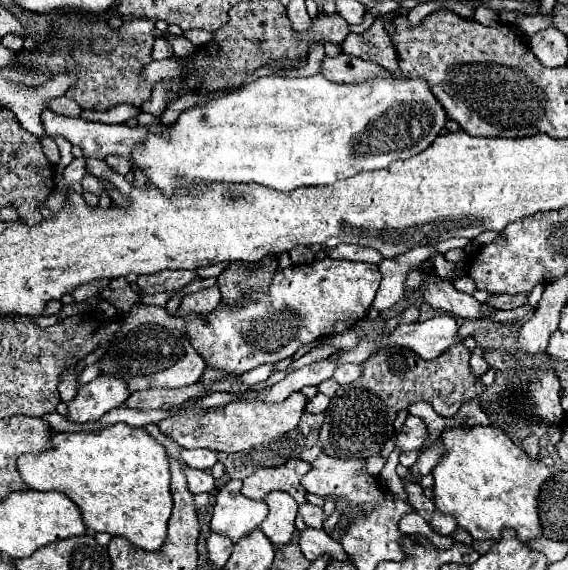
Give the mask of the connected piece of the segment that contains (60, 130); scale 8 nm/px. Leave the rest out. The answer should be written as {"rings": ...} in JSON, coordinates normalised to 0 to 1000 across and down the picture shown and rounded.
{"rings":[[[77,195],[74,198],[74,219],[85,240],[113,240],[127,254],[137,254],[148,268],[148,275],[169,275],[180,279],[187,272],[215,272],[232,282],[232,261],[239,251],[246,251],[264,230],[285,230],[289,219],[264,219],[264,223],[225,223],[225,219],[187,219],[187,216],[162,216],[144,205],[116,205],[116,202],[99,202],[95,195]]]}

